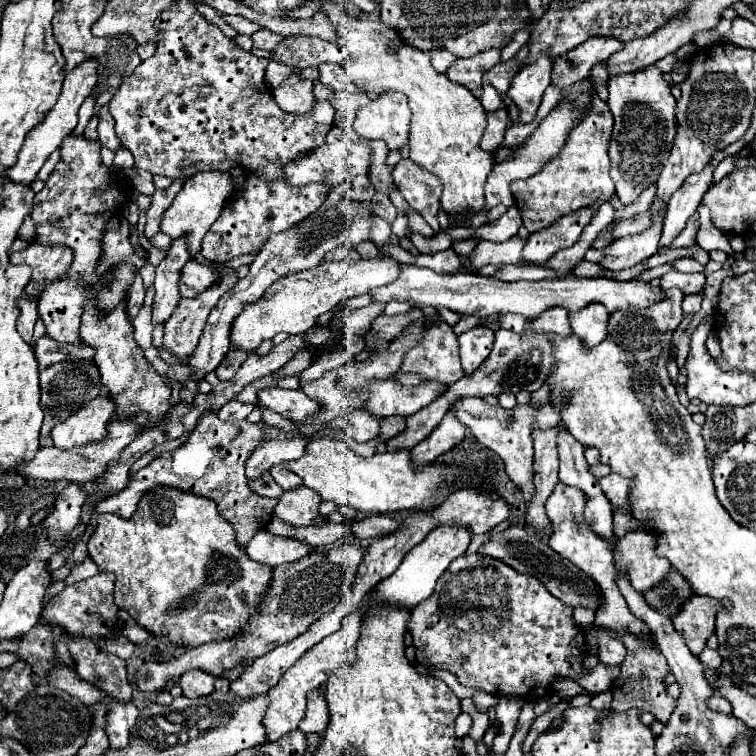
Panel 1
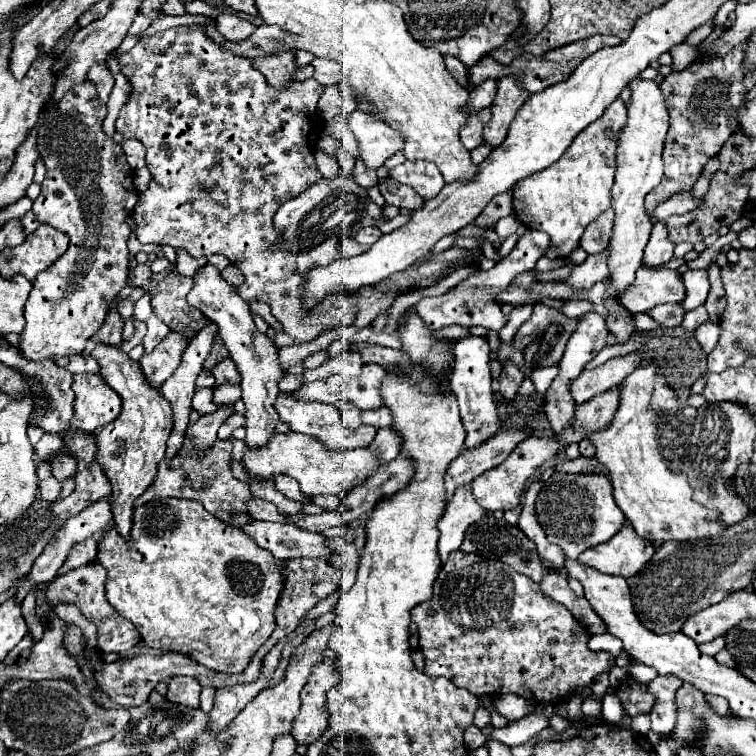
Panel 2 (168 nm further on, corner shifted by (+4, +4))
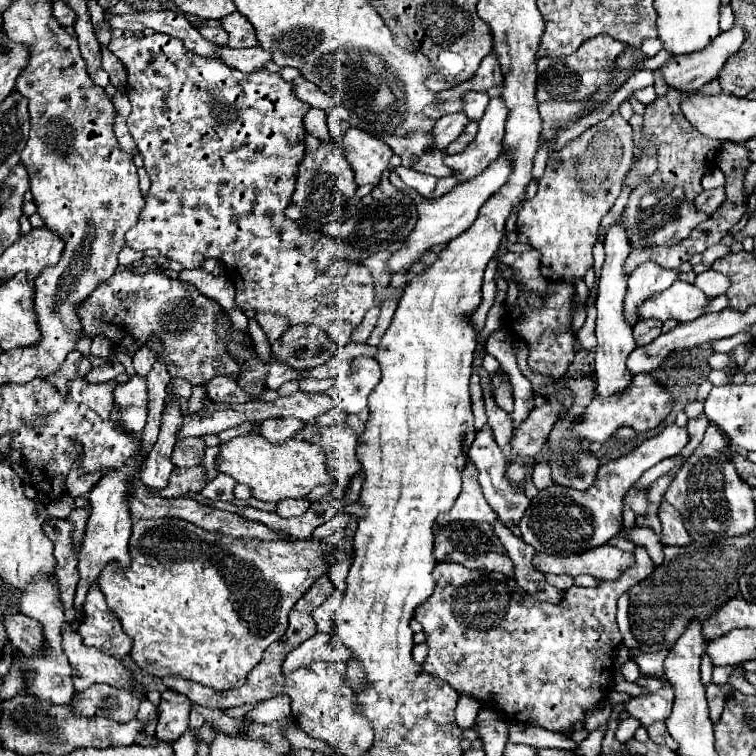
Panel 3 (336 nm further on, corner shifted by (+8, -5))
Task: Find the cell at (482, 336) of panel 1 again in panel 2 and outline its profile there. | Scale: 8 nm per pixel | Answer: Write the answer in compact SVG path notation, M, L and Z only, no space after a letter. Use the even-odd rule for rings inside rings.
M465 335L459 337L453 345L453 371L451 371L451 391L457 395L461 419L467 431L465 447L479 447L483 441L493 437L499 429L499 417L497 417L497 399L493 397L491 389L491 371L489 371L489 343L485 337Z

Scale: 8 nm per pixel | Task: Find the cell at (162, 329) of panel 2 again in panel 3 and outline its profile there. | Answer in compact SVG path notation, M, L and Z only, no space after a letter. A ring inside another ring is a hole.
M141 348L141 350L135 354L135 358L133 358L133 366L135 366L137 376L147 376L149 370L151 370L151 366L153 366L153 362L155 362L155 356L149 354L149 348L147 348L147 350Z

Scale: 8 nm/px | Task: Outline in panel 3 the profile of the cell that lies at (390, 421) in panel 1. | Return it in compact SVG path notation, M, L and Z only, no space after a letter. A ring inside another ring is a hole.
M363 410L361 414L349 414L347 416L347 426L353 428L355 434L361 434L365 430L365 424L367 424L367 410Z

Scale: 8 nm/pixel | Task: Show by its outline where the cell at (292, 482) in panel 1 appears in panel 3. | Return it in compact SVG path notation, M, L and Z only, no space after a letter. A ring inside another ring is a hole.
M285 498L281 502L277 502L277 514L281 518L291 518L291 516L301 516L305 514L305 510L309 510L311 502L305 498Z

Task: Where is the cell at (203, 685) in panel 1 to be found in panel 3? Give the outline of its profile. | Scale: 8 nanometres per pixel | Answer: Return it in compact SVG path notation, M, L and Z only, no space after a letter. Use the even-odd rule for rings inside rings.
M165 690L161 694L159 722L155 736L167 744L175 742L187 730L189 710L191 710L191 702L187 696L173 690Z

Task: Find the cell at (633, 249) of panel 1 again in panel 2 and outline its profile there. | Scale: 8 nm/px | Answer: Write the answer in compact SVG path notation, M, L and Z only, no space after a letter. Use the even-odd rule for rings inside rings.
M605 249L597 255L589 255L581 265L575 265L567 283L577 289L589 289L593 283L607 279L609 277L609 265L607 265L609 255L607 253L609 251Z

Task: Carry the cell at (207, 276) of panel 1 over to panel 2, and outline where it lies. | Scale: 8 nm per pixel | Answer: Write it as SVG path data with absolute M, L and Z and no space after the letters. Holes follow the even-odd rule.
M203 265L201 271L197 271L197 275L193 275L193 289L187 295L187 303L195 309L199 309L207 319L215 321L219 325L219 337L223 339L231 359L235 361L243 381L241 381L241 389L243 389L243 403L245 403L245 429L247 429L247 437L245 437L245 445L249 449L263 449L269 443L269 437L273 437L275 425L279 423L279 415L273 409L273 401L277 399L277 381L283 377L283 371L279 367L279 359L277 359L277 347L273 345L273 341L259 333L253 317L251 317L251 309L249 303L243 301L237 293L237 289L233 285L229 285L217 267L213 265Z

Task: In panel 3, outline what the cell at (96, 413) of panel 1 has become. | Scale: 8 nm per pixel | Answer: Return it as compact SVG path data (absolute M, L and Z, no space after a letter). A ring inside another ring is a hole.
M75 378L75 380L69 382L67 400L79 402L79 404L87 404L103 420L109 420L109 414L113 410L113 388L115 386L117 386L117 382L91 384L85 378Z

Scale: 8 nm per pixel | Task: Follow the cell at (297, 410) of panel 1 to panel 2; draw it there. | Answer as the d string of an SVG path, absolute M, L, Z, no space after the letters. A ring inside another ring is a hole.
M281 393L273 405L279 413L279 419L291 427L291 431L313 435L321 439L331 449L355 449L355 447L369 447L369 443L375 437L375 429L369 425L359 425L355 431L341 425L341 417L337 413L335 405L325 405L319 401L301 401L293 397L291 393Z

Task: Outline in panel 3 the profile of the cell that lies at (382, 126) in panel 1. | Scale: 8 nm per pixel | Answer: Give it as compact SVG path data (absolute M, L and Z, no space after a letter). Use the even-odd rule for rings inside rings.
M349 128L341 146L355 170L357 186L377 186L381 180L381 172L389 166L389 158L393 156L391 148L359 128Z

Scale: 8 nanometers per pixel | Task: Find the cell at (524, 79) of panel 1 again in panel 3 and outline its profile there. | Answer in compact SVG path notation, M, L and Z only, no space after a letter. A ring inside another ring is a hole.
M493 98L485 110L485 116L481 118L479 122L479 132L477 136L473 138L473 142L461 152L461 154L453 154L453 156L445 156L445 164L453 170L453 176L459 180L459 182L467 182L471 178L475 178L477 174L481 174L491 162L495 162L503 150L501 146L501 140L503 140L503 134L505 134L505 120L507 120L507 108L503 104L501 98Z

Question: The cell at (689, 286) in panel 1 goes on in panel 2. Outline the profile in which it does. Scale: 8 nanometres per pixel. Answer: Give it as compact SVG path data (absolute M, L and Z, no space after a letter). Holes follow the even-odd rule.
M687 271L683 273L683 285L685 285L685 299L683 299L683 309L691 311L699 305L705 303L707 291L709 291L709 279L707 271Z

